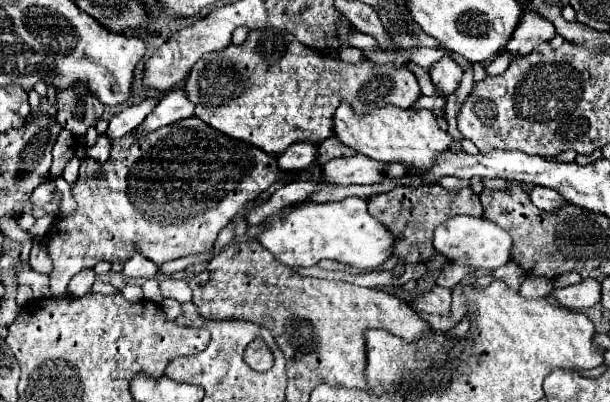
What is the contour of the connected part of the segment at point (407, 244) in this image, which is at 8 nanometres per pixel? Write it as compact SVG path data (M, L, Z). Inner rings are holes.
M424 185L424 187L394 187L388 193L382 195L374 195L368 199L368 213L372 217L376 217L382 225L388 227L388 231L392 233L392 237L396 239L394 247L392 247L392 257L400 259L402 265L416 265L416 263L428 263L434 259L434 249L432 249L432 229L440 223L446 221L450 215L472 215L472 217L482 217L482 205L478 195L470 189L464 187L458 193L450 193L448 189L444 189L442 185Z

